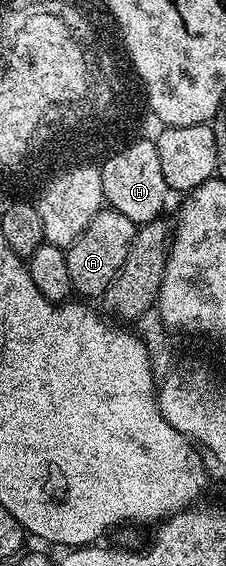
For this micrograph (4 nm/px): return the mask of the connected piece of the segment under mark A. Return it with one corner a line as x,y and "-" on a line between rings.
109,206
95,215
93,222
85,226
81,238
77,238
77,242
73,242
70,248
66,249
69,278
76,293
102,297
113,278
117,278
121,266
125,266
125,258
129,258
129,246
133,246
136,227
133,222
129,222
129,218
125,218
125,214

